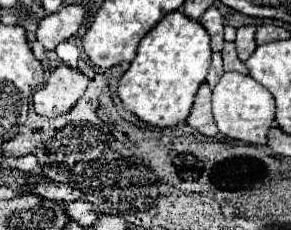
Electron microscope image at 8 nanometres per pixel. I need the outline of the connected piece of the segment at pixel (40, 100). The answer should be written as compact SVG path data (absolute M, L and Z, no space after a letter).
M57 66L41 90L33 94L33 106L39 116L57 118L67 114L87 88L87 76L69 66Z

